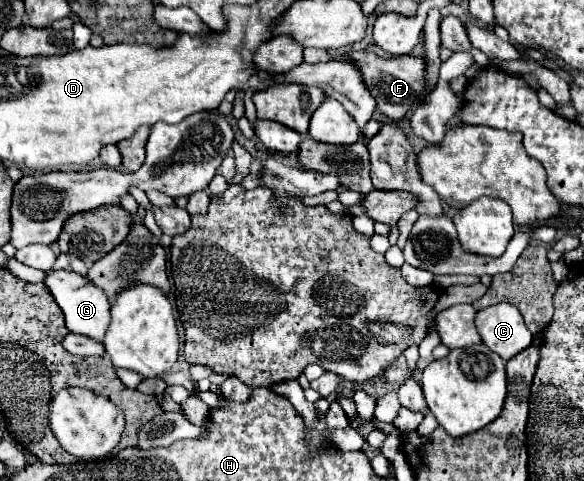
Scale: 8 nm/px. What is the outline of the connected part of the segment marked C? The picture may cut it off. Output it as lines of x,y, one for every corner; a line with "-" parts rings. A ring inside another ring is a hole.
496,304
476,312
476,330
482,342
502,360
510,360
532,344
532,334
514,304

